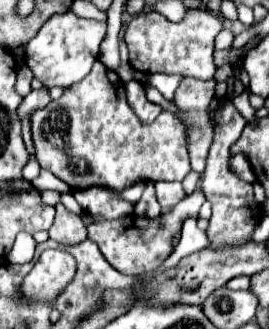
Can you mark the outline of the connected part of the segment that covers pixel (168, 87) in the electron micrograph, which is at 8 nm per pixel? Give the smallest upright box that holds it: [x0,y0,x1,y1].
[147,74,183,100]

